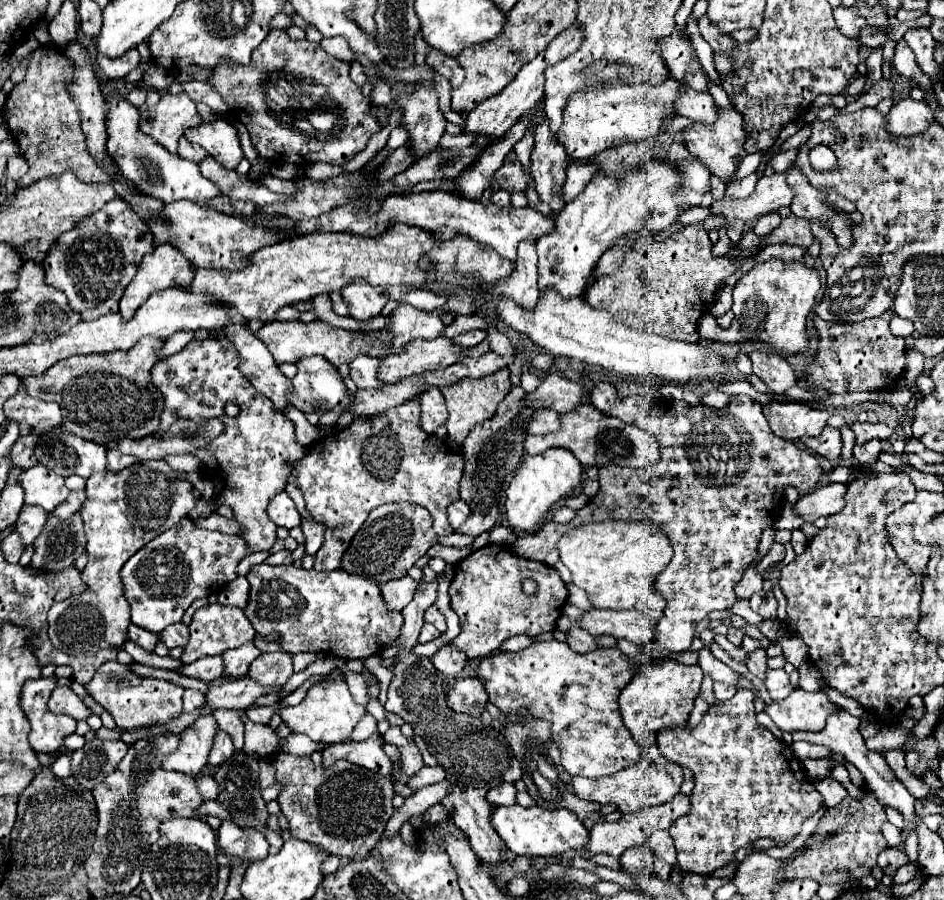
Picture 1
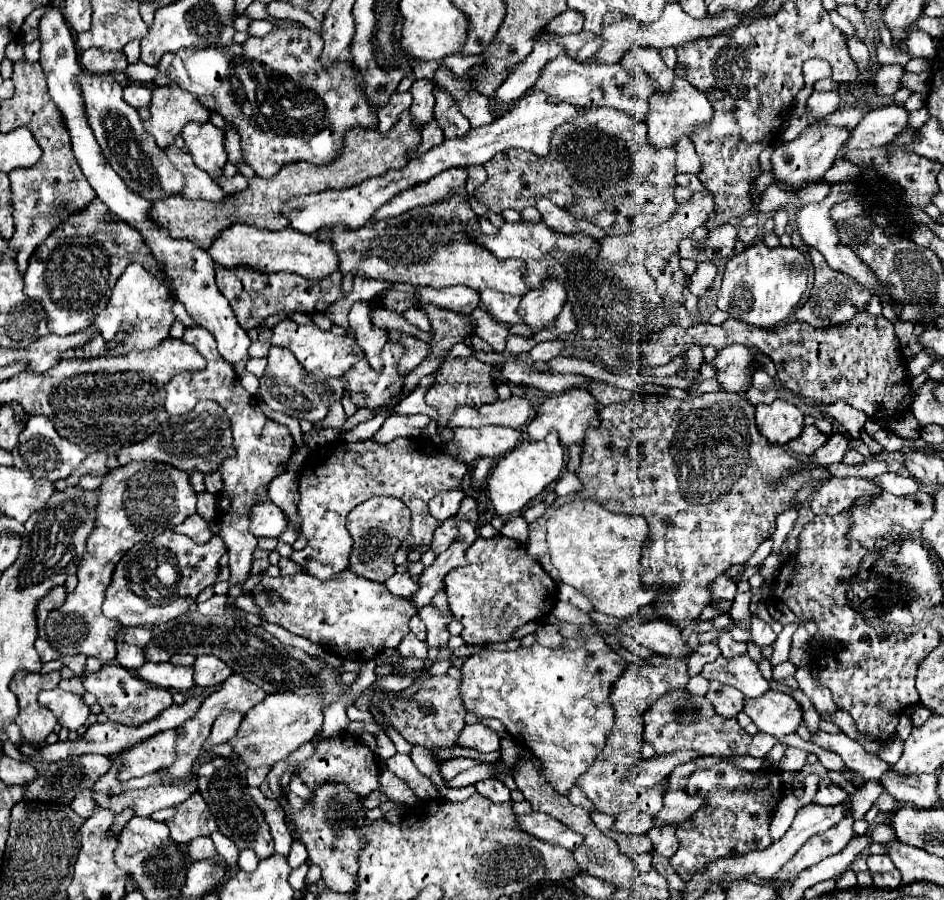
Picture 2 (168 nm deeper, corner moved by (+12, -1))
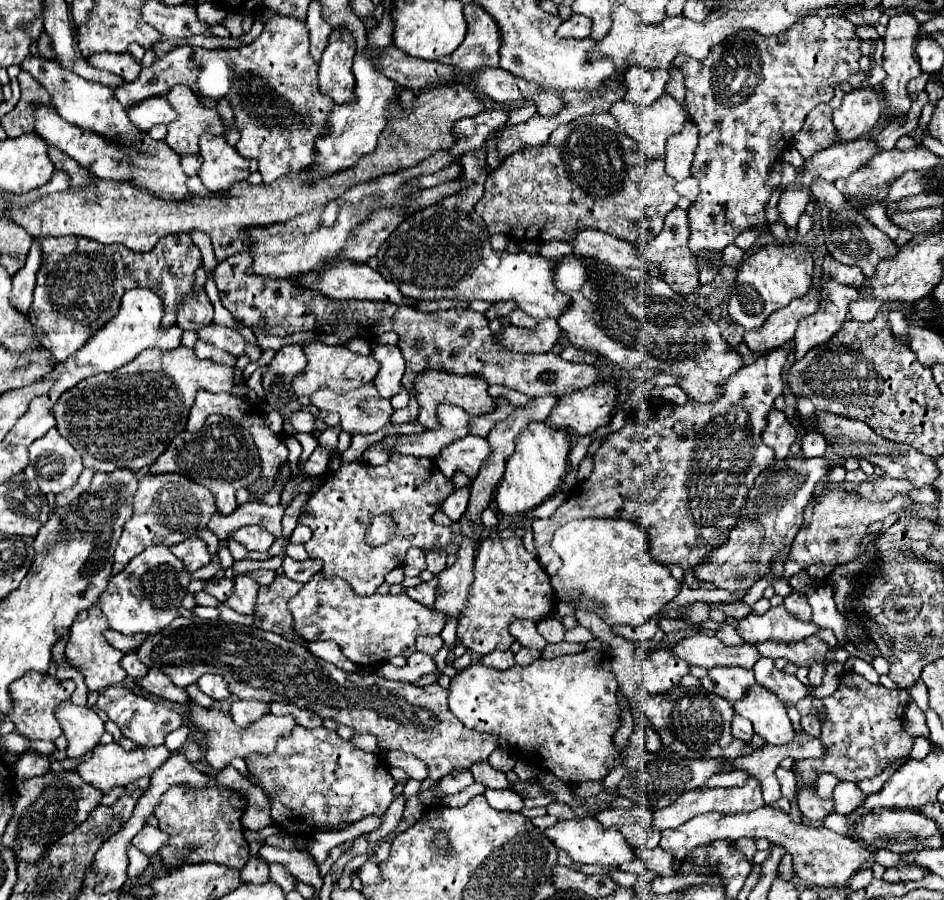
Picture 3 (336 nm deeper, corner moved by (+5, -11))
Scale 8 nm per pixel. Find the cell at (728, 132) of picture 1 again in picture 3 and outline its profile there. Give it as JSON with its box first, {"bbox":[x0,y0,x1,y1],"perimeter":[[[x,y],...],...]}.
{"bbox":[610,94,688,160],"perimeter":[[[662,94],[660,100],[656,100],[656,102],[654,102],[652,106],[648,106],[648,108],[640,108],[640,106],[628,104],[628,102],[624,102],[624,100],[614,102],[614,104],[610,106],[610,114],[616,118],[620,130],[622,130],[626,136],[634,138],[634,140],[638,142],[640,152],[644,152],[644,156],[648,156],[650,160],[654,160],[656,156],[664,158],[666,140],[668,140],[672,134],[680,132],[682,126],[684,126],[684,122],[686,122],[686,118],[688,118],[688,114],[682,110],[682,106],[680,106],[670,94]]]}

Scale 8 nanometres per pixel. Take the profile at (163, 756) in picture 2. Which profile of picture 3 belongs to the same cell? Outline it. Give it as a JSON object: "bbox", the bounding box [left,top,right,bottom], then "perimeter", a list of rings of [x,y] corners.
{"bbox":[74,742,170,792],"perimeter":[[[116,742],[112,744],[98,744],[92,750],[90,760],[78,764],[74,768],[74,772],[78,772],[82,776],[82,780],[86,780],[86,784],[92,784],[96,790],[100,792],[108,792],[114,786],[126,786],[132,780],[138,780],[144,774],[156,772],[166,760],[168,760],[170,752],[166,746],[156,746],[156,748],[134,748],[130,752],[126,752],[122,746],[118,746]]]}

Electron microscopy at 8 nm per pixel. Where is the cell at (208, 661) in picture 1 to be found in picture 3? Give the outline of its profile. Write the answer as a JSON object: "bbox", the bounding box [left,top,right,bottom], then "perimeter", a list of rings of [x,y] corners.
{"bbox":[136,672,190,704],"perimeter":[[[148,672],[144,678],[136,680],[136,686],[140,686],[142,690],[154,694],[154,696],[160,696],[164,700],[170,700],[170,702],[178,702],[178,704],[186,704],[190,698],[186,694],[184,688],[176,688],[164,674],[160,672]]]}

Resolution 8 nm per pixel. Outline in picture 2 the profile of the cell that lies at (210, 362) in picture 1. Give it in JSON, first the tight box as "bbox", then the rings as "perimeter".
{"bbox":[165,326,293,584],"perimeter":[[[201,326],[187,328],[183,342],[195,346],[199,354],[205,358],[207,366],[203,370],[189,370],[181,372],[175,378],[171,378],[165,384],[167,400],[165,400],[165,410],[171,417],[181,416],[191,412],[197,402],[201,400],[215,400],[219,402],[231,422],[233,430],[233,448],[235,454],[225,458],[225,462],[219,466],[219,472],[223,476],[223,490],[221,490],[221,500],[225,502],[223,508],[219,508],[219,536],[225,540],[227,550],[229,550],[229,570],[231,570],[231,584],[243,582],[249,576],[251,570],[251,560],[253,560],[253,550],[257,548],[257,538],[249,532],[249,514],[251,508],[257,500],[257,494],[261,488],[269,486],[269,482],[283,474],[281,464],[291,458],[293,452],[293,438],[287,430],[287,426],[281,426],[267,418],[257,402],[239,382],[233,366],[229,366],[221,354],[217,354],[217,344],[215,338],[203,330]]]}

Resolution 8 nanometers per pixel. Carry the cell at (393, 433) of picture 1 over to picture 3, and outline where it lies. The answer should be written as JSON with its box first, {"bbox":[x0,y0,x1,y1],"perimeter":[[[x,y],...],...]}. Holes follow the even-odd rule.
{"bbox":[298,454,454,596],"perimeter":[[[392,454],[388,464],[384,466],[370,466],[362,462],[352,462],[352,464],[342,464],[342,468],[334,474],[330,474],[324,484],[320,486],[318,492],[310,494],[308,502],[302,506],[298,524],[304,524],[312,530],[312,538],[306,542],[306,550],[310,558],[318,558],[324,562],[324,576],[340,576],[344,578],[356,594],[360,596],[370,596],[376,592],[376,588],[384,582],[384,576],[404,564],[404,554],[408,548],[424,548],[424,546],[446,546],[450,544],[450,528],[440,528],[432,522],[432,516],[438,508],[438,504],[454,492],[454,486],[450,480],[440,474],[436,464],[428,458],[416,458],[416,456],[402,456],[402,454]],[[378,514],[388,514],[394,524],[396,532],[392,539],[378,548],[372,548],[366,544],[364,534],[372,524],[372,518]]]}

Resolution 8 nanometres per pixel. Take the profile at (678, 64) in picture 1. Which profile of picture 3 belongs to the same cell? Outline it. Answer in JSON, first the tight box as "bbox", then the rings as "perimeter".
{"bbox":[624,66,668,106],"perimeter":[[[630,66],[624,74],[624,82],[628,86],[624,100],[634,106],[650,106],[664,94],[664,84],[668,80],[666,70]]]}

